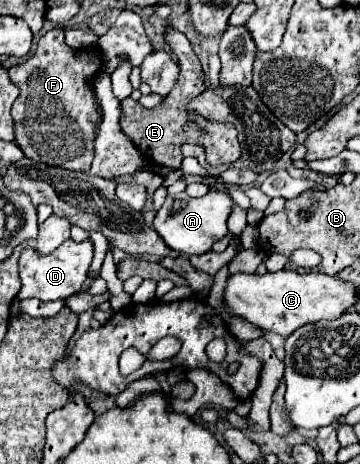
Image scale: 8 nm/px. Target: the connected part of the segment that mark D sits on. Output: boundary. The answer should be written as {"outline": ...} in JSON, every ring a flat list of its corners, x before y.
{"outline":[[66,240,58,250,54,250,48,256,38,254,32,248,24,250,20,256,22,288,16,298,18,300,38,298,42,302,50,302,50,300,60,300,60,298,68,298,68,296,76,294,88,276,88,266,92,262,92,254,94,254,94,246,90,240,80,242,80,244,74,240]]}

